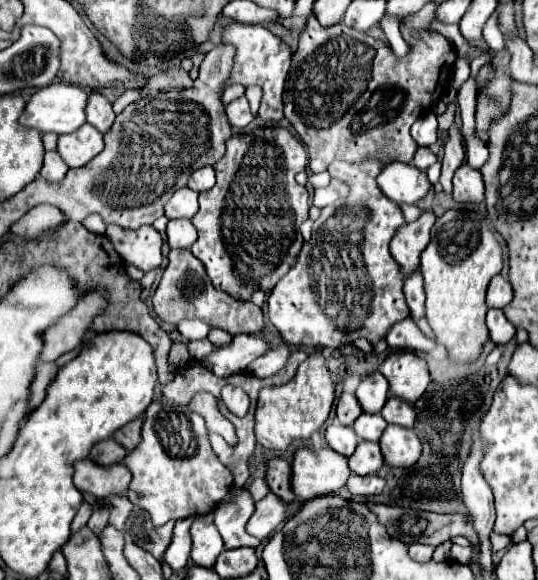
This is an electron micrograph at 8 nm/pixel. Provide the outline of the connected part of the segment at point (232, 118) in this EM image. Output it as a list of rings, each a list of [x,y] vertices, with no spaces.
[[[245,96],[233,100],[233,102],[225,108],[225,112],[227,112],[229,124],[231,124],[233,128],[245,128],[245,126],[249,126],[251,120],[253,120],[253,114],[249,112],[249,102],[247,102]]]

